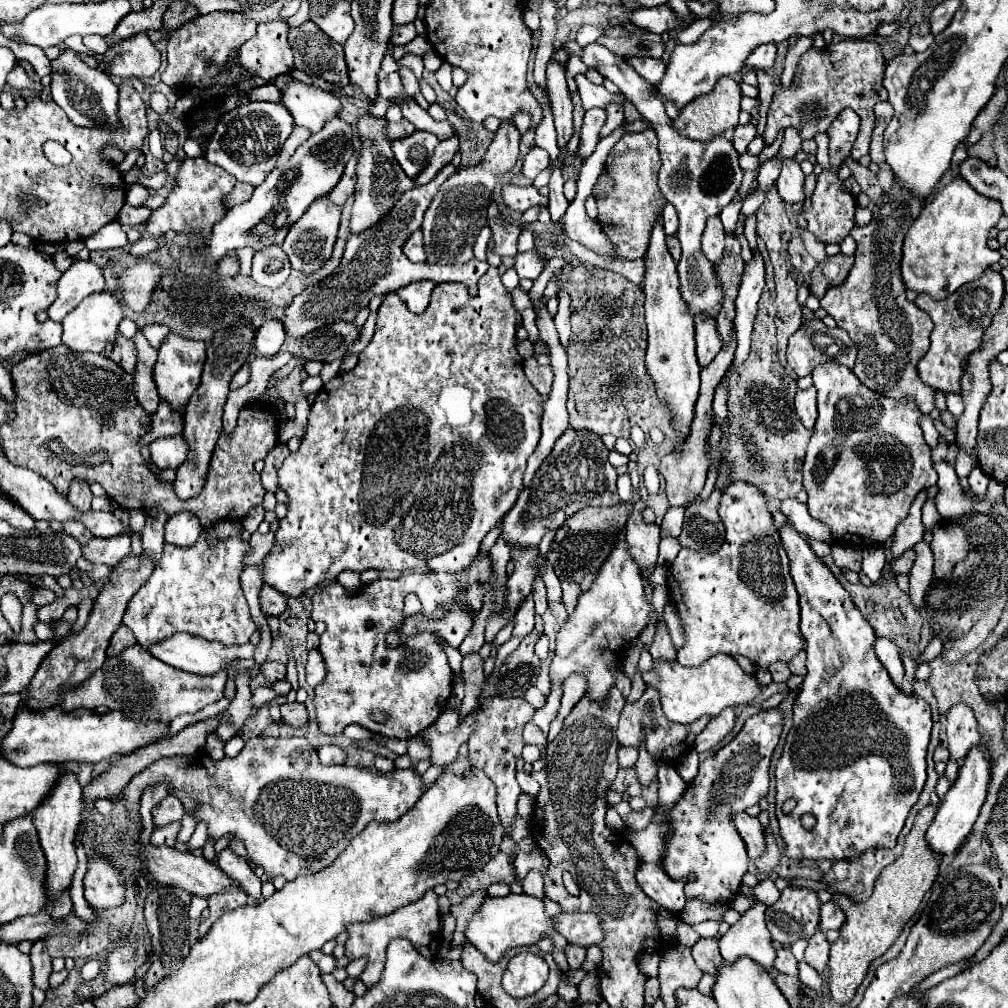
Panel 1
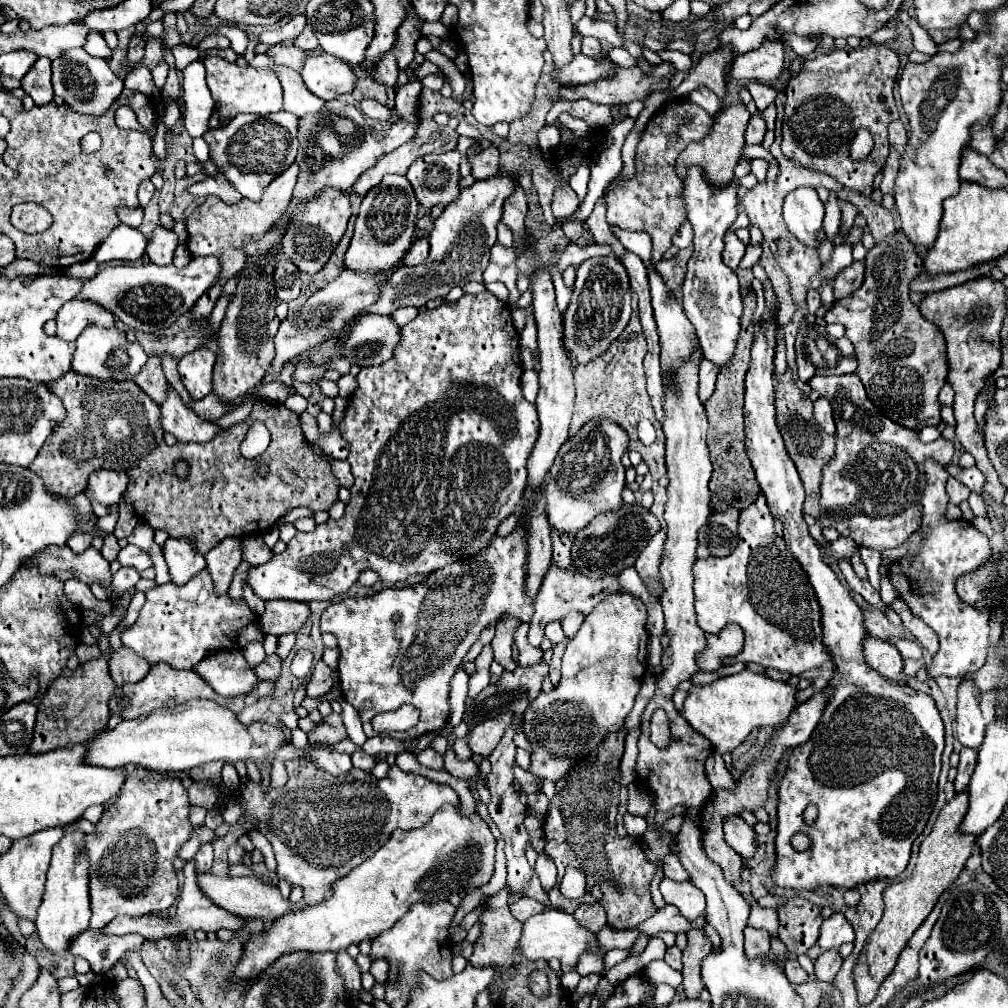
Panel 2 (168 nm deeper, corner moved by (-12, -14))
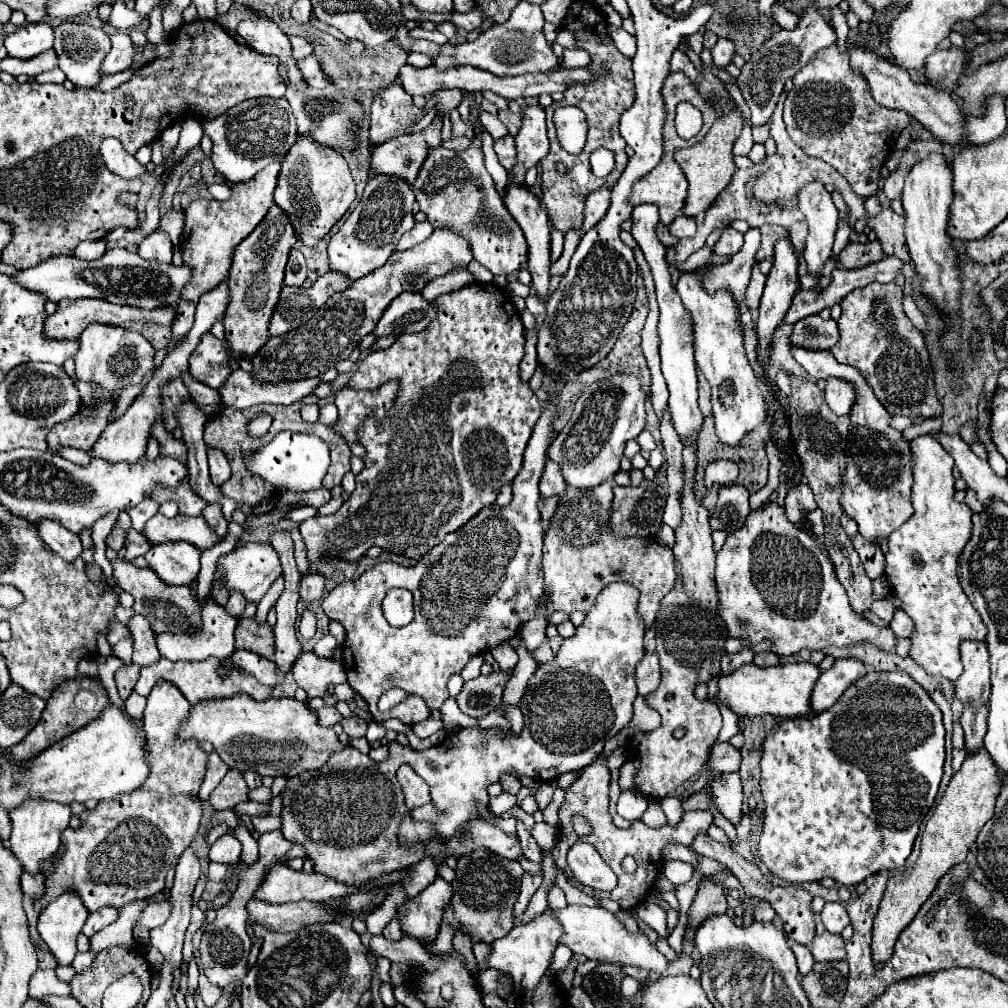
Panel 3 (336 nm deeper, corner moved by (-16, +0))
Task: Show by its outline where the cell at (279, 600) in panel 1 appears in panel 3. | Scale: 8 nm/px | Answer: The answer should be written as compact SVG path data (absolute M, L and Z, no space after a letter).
M306 574L302 576L300 580L300 588L298 588L298 594L300 594L300 600L306 602L306 604L312 604L316 600L320 600L322 596L322 590L324 590L324 576L320 574Z

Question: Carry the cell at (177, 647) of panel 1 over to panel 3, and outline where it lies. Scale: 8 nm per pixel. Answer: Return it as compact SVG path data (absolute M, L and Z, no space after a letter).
M236 650L230 658L232 666L236 666L240 672L246 672L250 676L254 676L260 684L266 686L276 686L284 680L284 676L278 674L276 666L272 660L266 660L254 652L246 652L246 650Z

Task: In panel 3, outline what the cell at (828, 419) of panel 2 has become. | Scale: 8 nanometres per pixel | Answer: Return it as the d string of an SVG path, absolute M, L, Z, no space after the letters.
M828 378L826 380L826 404L840 416L848 414L854 402L854 390L848 386L848 382L838 380L838 378Z

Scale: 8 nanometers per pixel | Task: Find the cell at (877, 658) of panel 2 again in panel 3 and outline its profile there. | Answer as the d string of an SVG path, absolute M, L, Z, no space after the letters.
M768 500L762 508L752 510L746 518L746 524L728 534L726 544L716 552L716 572L714 584L718 592L718 614L726 624L730 638L742 638L758 644L770 640L770 650L778 656L792 656L800 650L824 650L828 646L848 648L852 644L868 642L882 652L896 652L896 634L890 626L874 626L848 604L844 586L838 582L834 566L828 554L818 546L818 542L804 532L802 526L796 526L786 520L784 508L774 500Z

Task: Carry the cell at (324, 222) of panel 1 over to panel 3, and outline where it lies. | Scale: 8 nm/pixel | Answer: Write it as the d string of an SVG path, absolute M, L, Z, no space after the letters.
M308 136L298 138L296 146L292 146L282 162L280 182L274 194L274 202L282 208L282 212L286 212L296 238L308 248L318 246L330 228L346 214L354 198L354 180L346 160L332 148L316 146L316 142Z

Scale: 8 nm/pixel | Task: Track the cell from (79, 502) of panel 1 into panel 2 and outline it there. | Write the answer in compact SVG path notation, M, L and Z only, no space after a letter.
M98 468L96 472L92 472L88 480L88 490L90 490L88 496L106 506L118 504L118 500L126 492L128 482L130 482L130 476L126 470Z

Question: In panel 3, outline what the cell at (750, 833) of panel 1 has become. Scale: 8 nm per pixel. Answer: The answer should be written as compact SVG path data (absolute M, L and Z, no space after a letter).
M722 774L712 782L712 794L718 810L736 826L742 820L742 782L740 776Z

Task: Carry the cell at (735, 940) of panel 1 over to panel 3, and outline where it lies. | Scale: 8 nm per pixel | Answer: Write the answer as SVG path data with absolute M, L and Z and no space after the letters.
M760 900L760 906L756 908L754 918L756 918L758 922L772 922L772 918L774 918L774 916L776 916L776 912L772 910L772 906L768 906L768 902Z

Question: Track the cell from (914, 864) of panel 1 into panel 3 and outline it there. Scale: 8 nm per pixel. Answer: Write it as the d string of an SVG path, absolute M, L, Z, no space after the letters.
M984 748L976 754L968 754L962 768L952 776L940 804L934 808L934 814L926 822L918 860L914 862L914 866L908 866L906 870L894 874L886 884L886 892L874 918L872 930L872 960L878 968L884 968L884 964L892 958L898 936L918 914L924 900L930 898L930 894L938 886L938 880L952 866L966 860L966 854L976 842L978 832L994 816L994 802L1000 788L1002 782L1000 778L996 778L996 766L992 766L992 760L988 758L988 754L984 754Z

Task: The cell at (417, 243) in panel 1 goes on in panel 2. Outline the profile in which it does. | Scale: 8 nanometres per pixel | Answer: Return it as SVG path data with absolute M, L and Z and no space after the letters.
M418 238L412 242L412 248L406 252L404 256L404 264L406 266L416 266L416 264L422 264L428 256L428 250L430 250L430 244L428 244L428 238Z

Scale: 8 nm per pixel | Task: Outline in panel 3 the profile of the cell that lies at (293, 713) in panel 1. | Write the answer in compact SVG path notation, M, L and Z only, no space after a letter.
M350 716L350 718L342 718L342 722L340 722L340 726L342 726L342 730L350 736L350 738L354 738L354 736L364 736L366 734L366 720L362 720L362 718L358 718L358 716Z

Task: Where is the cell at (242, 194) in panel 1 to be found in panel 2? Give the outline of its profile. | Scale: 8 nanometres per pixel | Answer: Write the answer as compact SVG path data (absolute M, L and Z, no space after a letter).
M292 164L288 170L276 176L276 180L268 184L268 188L264 188L264 196L258 202L242 198L236 204L224 204L216 196L206 196L204 204L200 204L186 218L188 252L192 256L220 256L220 280L216 280L216 284L226 284L230 278L234 278L240 272L246 260L246 254L244 254L246 240L258 240L260 236L270 232L272 224L282 216L282 212L290 204L296 180L298 180L298 166Z

